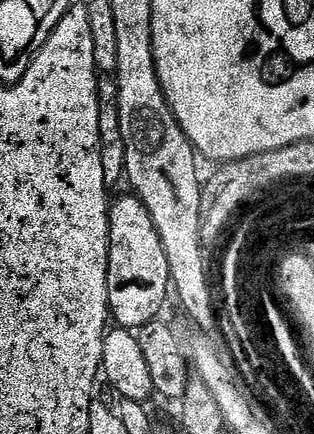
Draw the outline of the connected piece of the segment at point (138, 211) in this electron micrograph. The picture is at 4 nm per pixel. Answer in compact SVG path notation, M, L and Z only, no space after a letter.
M127 195L128 197L120 197L111 202L108 211L108 307L110 317L119 328L129 329L131 331L139 330L144 324L157 320L161 316L160 308L164 305L164 300L170 297L170 267L166 259L166 251L160 242L158 231L154 227L154 219L150 219L150 211L146 211L146 207L135 195Z

